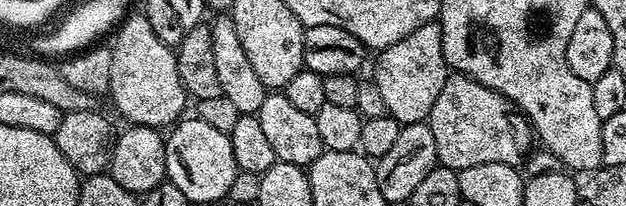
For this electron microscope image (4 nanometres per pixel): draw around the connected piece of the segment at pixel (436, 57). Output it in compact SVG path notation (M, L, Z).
M433 21L414 29L414 33L402 37L402 41L394 41L394 45L383 48L377 55L380 56L376 59L374 81L382 93L382 101L386 101L388 113L401 125L425 122L450 74L442 53L439 22Z

